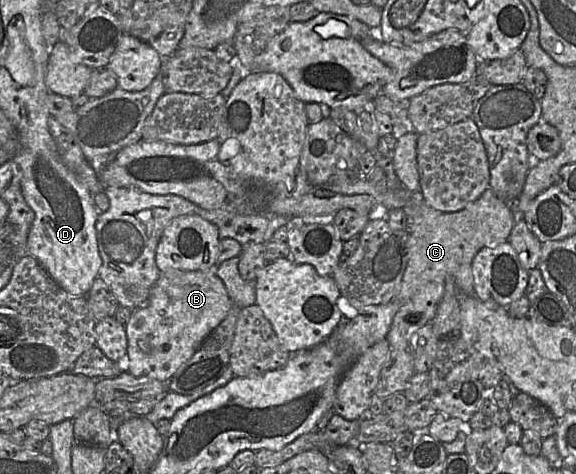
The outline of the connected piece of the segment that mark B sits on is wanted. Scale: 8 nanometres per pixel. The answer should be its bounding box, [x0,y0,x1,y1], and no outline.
[123,270,230,382]

